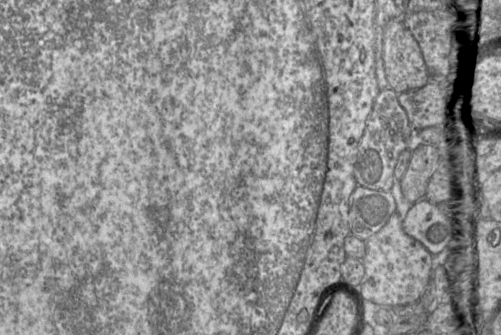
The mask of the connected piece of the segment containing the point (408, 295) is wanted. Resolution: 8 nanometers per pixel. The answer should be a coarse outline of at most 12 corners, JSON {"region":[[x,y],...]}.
{"region":[[395,212],[365,240],[361,300],[423,296],[434,256]]}

